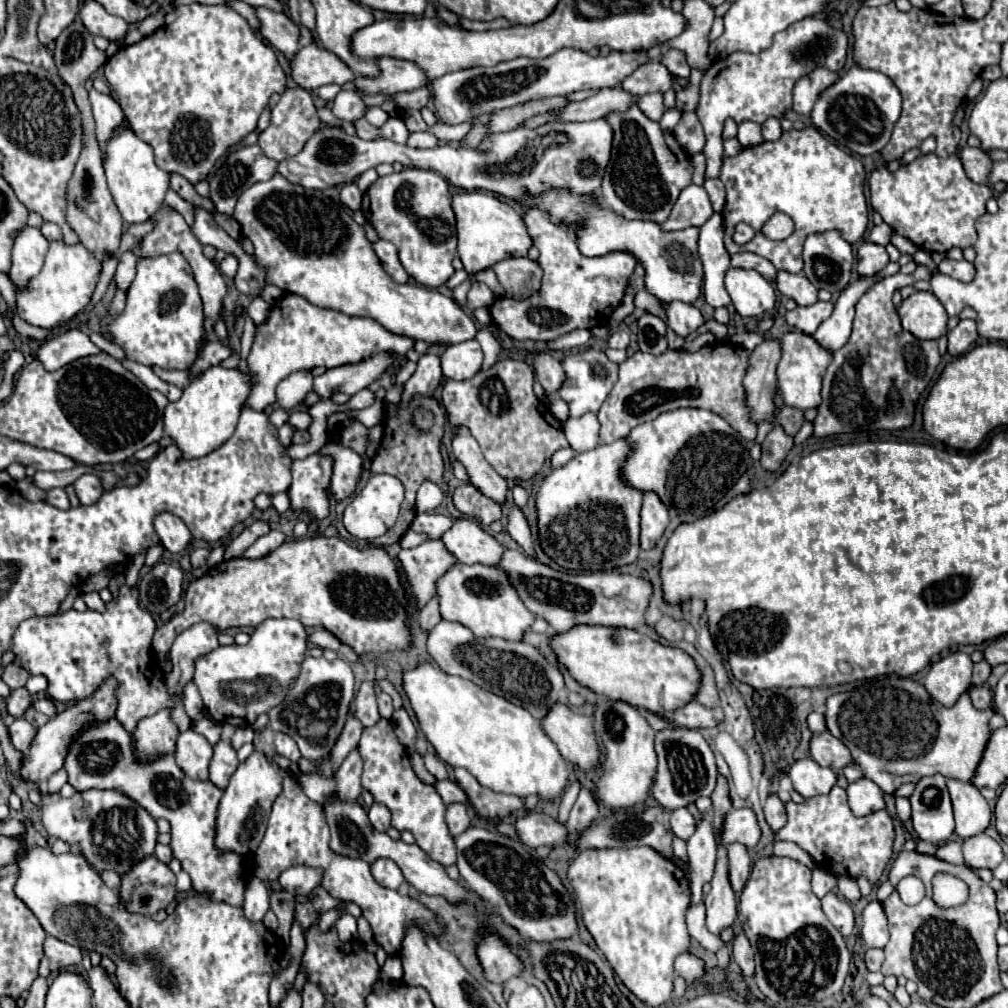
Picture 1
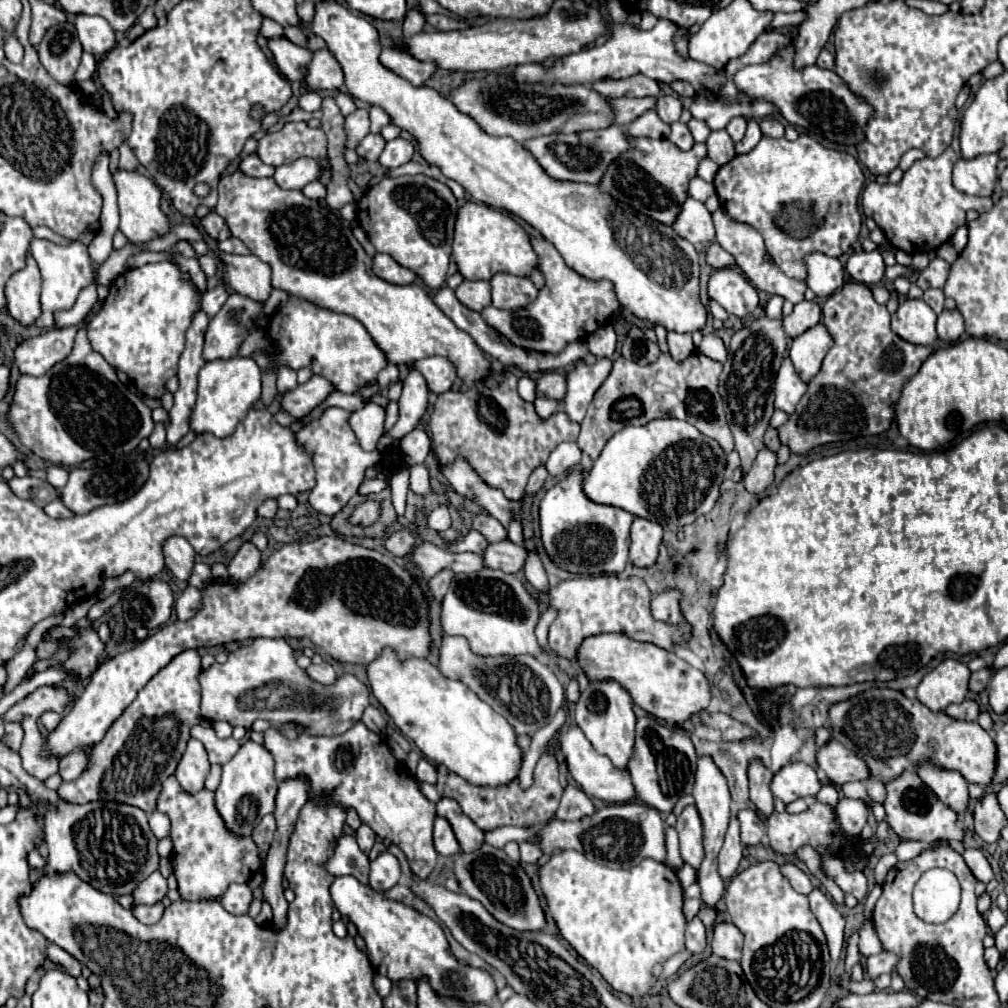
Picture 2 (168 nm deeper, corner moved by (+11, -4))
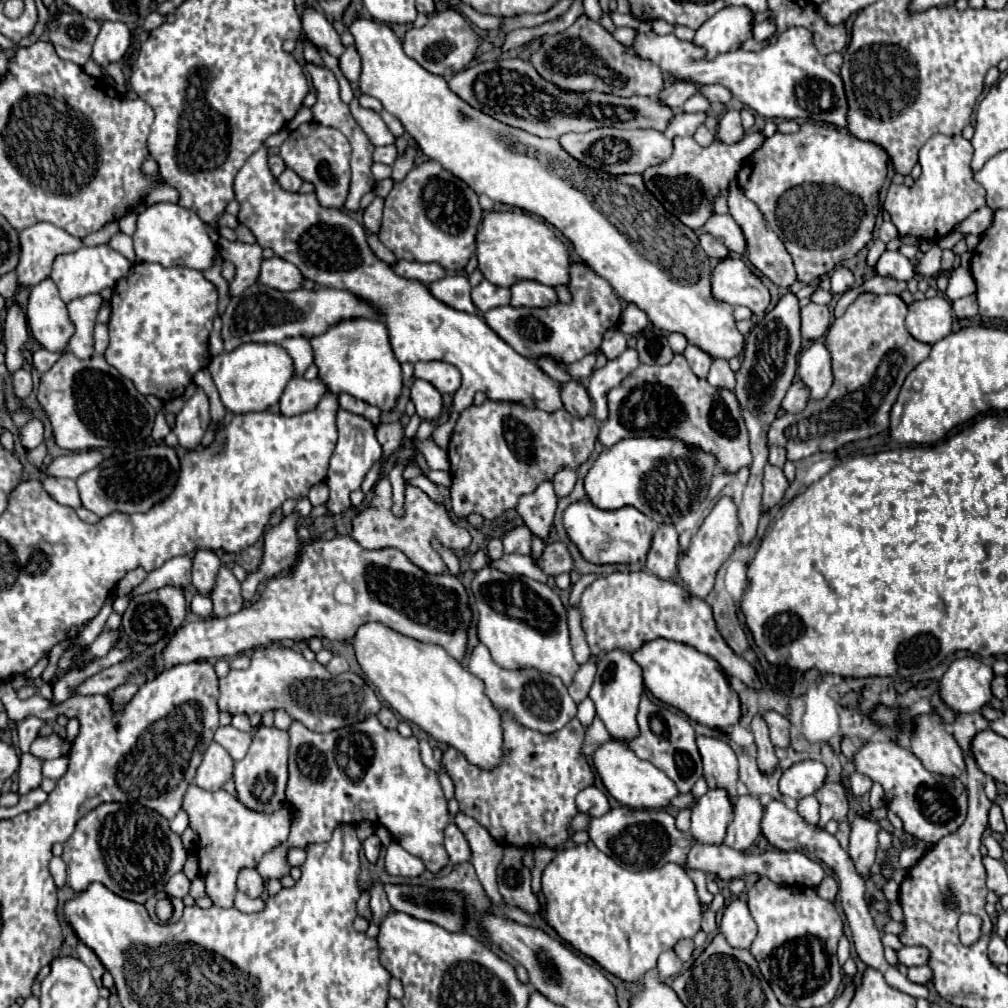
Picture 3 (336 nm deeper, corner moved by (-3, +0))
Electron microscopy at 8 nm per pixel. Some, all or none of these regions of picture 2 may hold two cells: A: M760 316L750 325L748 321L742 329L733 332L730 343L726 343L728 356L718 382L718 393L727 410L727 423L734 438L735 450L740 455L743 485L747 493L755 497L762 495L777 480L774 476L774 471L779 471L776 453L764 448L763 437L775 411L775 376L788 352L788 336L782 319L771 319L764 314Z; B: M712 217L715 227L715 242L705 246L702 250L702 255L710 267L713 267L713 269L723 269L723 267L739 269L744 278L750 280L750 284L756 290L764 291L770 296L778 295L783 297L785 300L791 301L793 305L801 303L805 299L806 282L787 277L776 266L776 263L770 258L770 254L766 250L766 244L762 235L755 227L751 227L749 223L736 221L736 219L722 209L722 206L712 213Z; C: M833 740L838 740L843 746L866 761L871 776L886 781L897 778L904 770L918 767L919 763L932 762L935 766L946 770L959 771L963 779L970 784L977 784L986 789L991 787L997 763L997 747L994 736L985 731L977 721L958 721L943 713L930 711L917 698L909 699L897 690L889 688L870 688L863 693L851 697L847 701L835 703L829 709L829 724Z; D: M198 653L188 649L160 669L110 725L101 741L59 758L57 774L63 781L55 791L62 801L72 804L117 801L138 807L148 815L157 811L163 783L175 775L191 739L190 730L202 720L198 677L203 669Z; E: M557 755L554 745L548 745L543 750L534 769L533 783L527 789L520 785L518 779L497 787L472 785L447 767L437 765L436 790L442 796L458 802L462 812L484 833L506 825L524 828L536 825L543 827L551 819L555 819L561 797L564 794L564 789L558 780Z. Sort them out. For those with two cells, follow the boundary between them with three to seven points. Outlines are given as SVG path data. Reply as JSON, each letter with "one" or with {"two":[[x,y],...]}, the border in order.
{"A":{"two":[[763,448],[756,454],[755,459],[744,476]]},"B":{"two":[[715,242],[733,258],[736,267]]},"C":"one","D":{"two":[[80,749],[88,756],[85,768],[74,780],[63,780]]},"E":"one"}

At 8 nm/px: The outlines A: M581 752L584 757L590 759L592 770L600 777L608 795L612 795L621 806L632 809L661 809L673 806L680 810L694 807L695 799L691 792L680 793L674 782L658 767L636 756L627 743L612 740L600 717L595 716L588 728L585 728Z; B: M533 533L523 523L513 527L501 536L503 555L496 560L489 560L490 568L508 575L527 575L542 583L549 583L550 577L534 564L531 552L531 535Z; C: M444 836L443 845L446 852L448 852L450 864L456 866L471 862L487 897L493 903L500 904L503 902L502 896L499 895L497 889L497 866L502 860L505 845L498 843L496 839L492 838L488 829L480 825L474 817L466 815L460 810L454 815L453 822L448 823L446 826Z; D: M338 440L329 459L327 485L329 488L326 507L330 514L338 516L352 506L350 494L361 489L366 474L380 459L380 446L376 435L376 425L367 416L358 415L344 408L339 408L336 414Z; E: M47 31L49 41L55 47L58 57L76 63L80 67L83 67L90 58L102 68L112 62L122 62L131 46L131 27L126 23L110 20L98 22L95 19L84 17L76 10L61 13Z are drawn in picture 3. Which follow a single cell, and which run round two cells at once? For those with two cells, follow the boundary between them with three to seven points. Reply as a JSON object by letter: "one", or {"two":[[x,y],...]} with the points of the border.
{"A":{"two":[[610,738],[602,742],[592,752],[590,758]]},"B":{"two":[[503,553],[516,552],[531,555]]},"C":{"two":[[452,822],[463,834],[469,845],[471,861]]},"D":"one","E":{"two":[[101,22],[99,31],[93,40],[91,57]]}}

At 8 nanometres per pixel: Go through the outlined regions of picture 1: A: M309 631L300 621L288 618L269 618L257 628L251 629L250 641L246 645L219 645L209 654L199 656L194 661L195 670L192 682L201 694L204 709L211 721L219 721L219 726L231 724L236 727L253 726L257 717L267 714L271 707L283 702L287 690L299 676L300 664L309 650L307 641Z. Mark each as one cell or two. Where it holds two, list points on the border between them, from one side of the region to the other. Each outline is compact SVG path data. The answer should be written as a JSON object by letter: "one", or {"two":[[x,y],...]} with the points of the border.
{"A":"one"}

